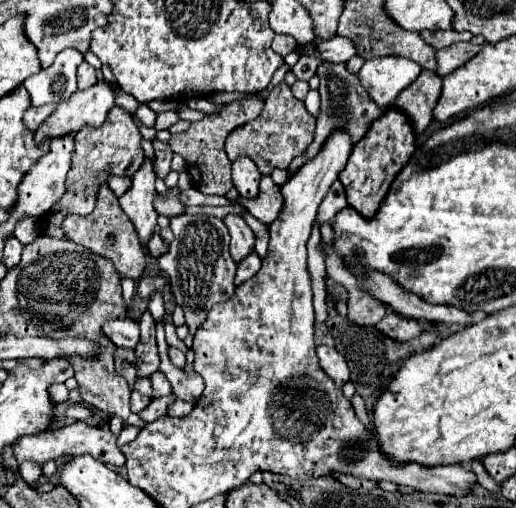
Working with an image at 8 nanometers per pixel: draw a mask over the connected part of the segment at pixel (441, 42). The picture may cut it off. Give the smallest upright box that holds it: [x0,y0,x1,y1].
[420,29,472,49]

